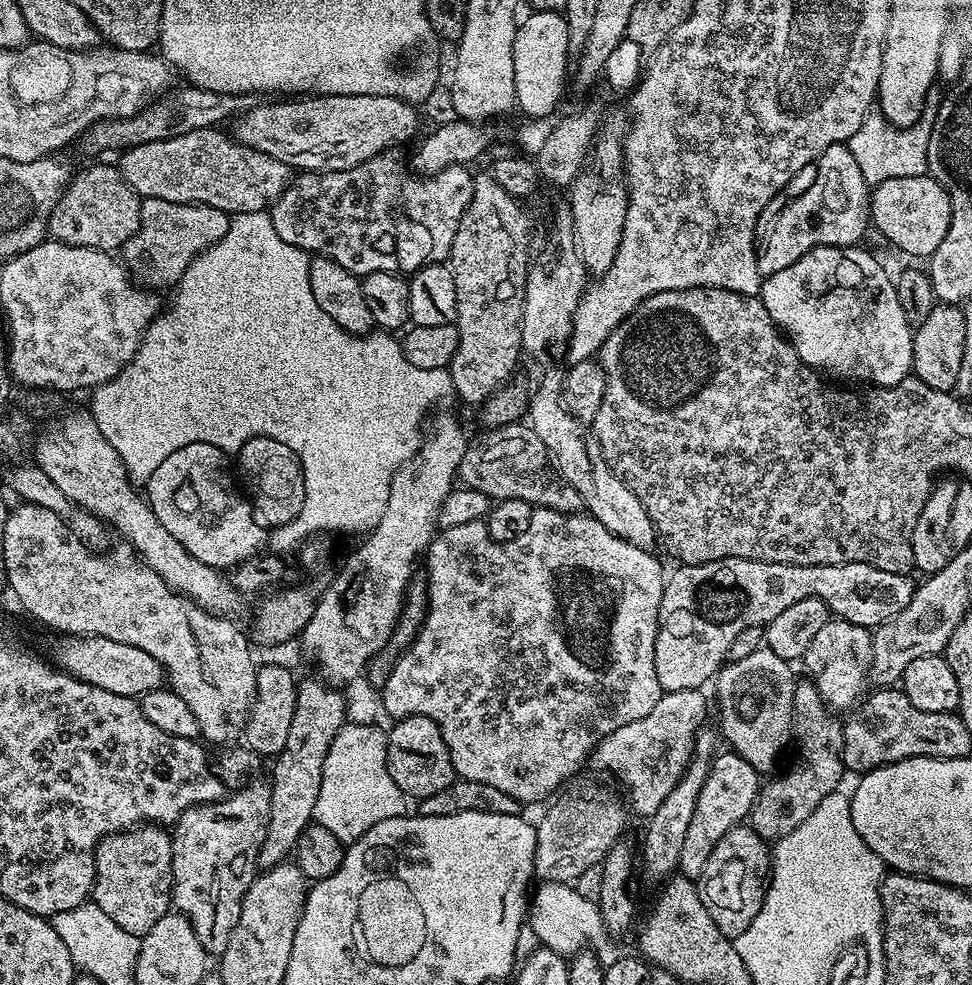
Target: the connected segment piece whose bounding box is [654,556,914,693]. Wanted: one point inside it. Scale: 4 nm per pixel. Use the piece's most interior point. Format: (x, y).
(705, 606)

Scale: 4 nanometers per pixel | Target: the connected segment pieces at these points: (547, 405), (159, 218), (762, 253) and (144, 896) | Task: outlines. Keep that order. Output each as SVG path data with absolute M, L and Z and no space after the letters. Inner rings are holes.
M550 368L541 376L536 390L534 388L529 395L526 418L533 432L546 446L554 467L580 494L585 511L602 522L604 527L616 537L642 550L652 552L657 547L658 537L650 514L646 514L646 506L638 502L638 496L610 470L595 433L587 425L574 418L565 408L561 369Z
M162 198L141 199L140 225L124 243L122 263L141 285L152 290L171 289L186 274L186 266L226 234L229 219L229 213L214 206L179 204Z
M847 143L826 146L814 165L816 177L801 196L796 196L776 216L768 237L759 245L756 261L761 277L778 274L786 266L794 266L802 254L818 246L850 248L861 243L864 231L870 228L870 186L854 162Z
M155 824L105 836L96 846L96 881L91 903L114 918L122 930L144 937L172 903L172 837Z

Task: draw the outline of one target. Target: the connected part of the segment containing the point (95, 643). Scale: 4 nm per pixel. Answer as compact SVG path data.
M69 636L59 637L60 645L56 648L56 660L61 672L78 678L90 686L98 686L98 690L110 690L110 694L122 694L139 698L150 690L165 687L164 668L146 650L138 650L138 646L126 646L126 642L114 642L114 638L101 636Z

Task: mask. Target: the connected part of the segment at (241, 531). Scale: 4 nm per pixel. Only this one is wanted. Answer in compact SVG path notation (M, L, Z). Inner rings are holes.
M190 442L190 446L174 450L174 454L150 474L146 499L154 514L158 514L158 522L162 522L198 562L206 562L206 566L231 570L243 560L261 555L265 547L266 529L252 515L251 503L242 495L230 471L229 457L218 446Z

